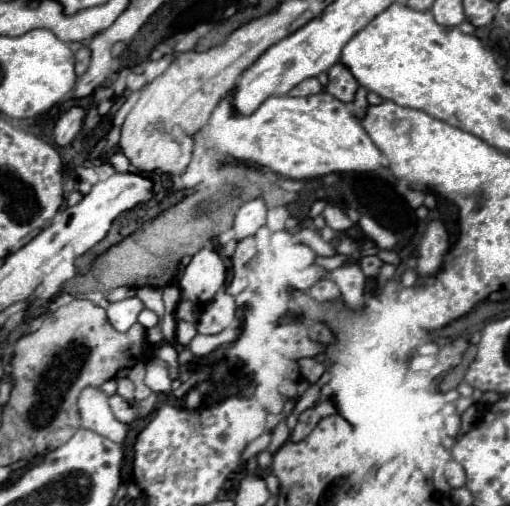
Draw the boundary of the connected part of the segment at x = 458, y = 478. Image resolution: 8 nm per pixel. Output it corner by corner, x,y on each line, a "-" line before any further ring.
449,461
445,465
445,479
451,487
463,487
465,485
465,469
457,461

